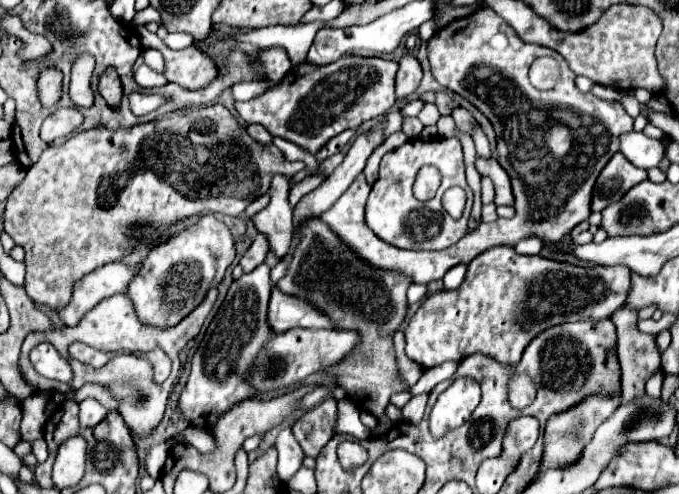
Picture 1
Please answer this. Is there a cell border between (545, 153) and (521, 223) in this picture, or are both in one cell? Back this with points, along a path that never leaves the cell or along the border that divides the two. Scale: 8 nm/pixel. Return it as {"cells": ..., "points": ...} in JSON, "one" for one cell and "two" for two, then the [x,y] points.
{"cells":"one","points":[[538,190]]}

